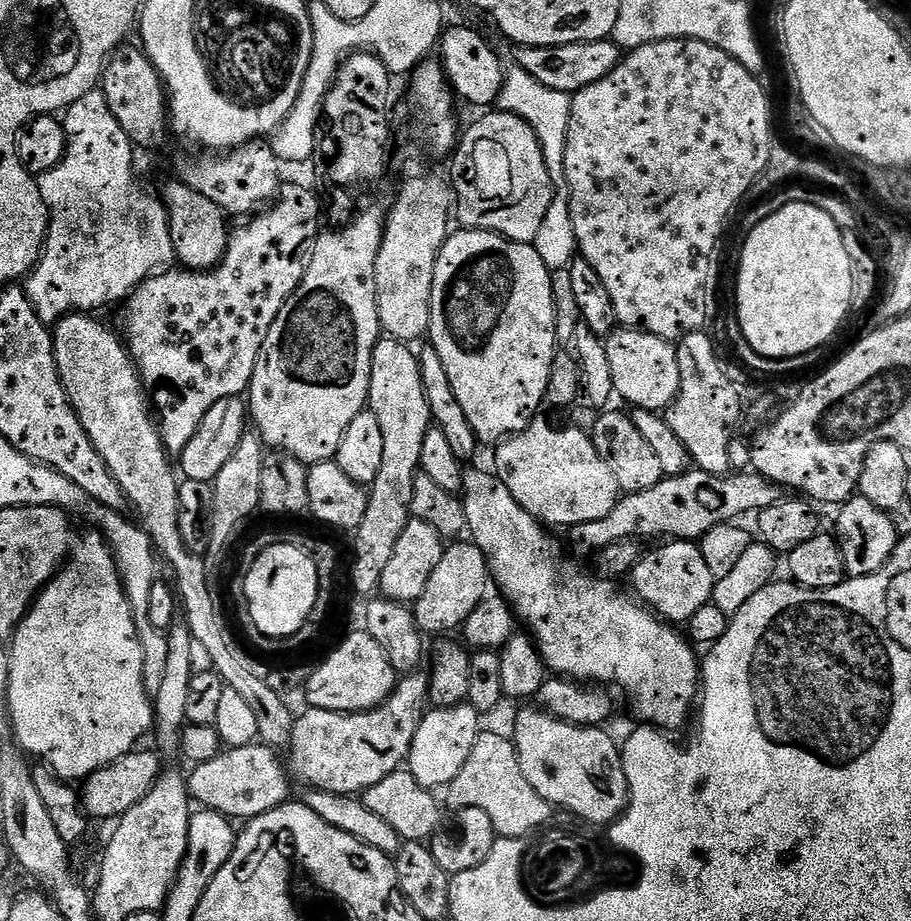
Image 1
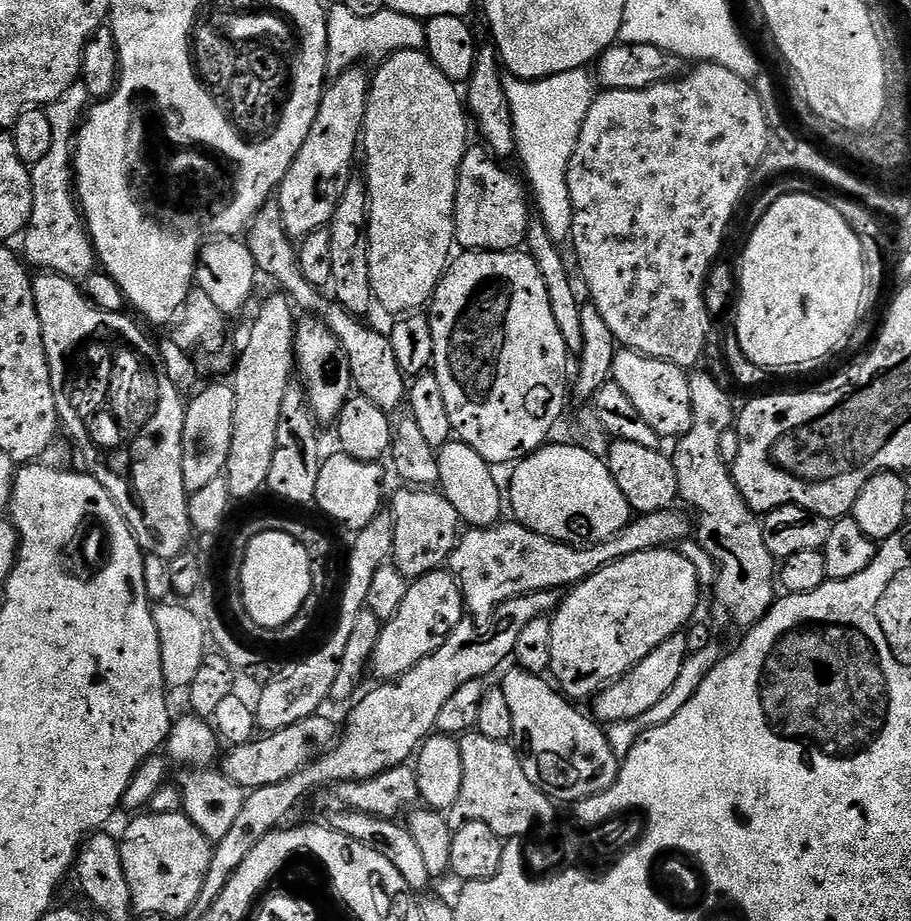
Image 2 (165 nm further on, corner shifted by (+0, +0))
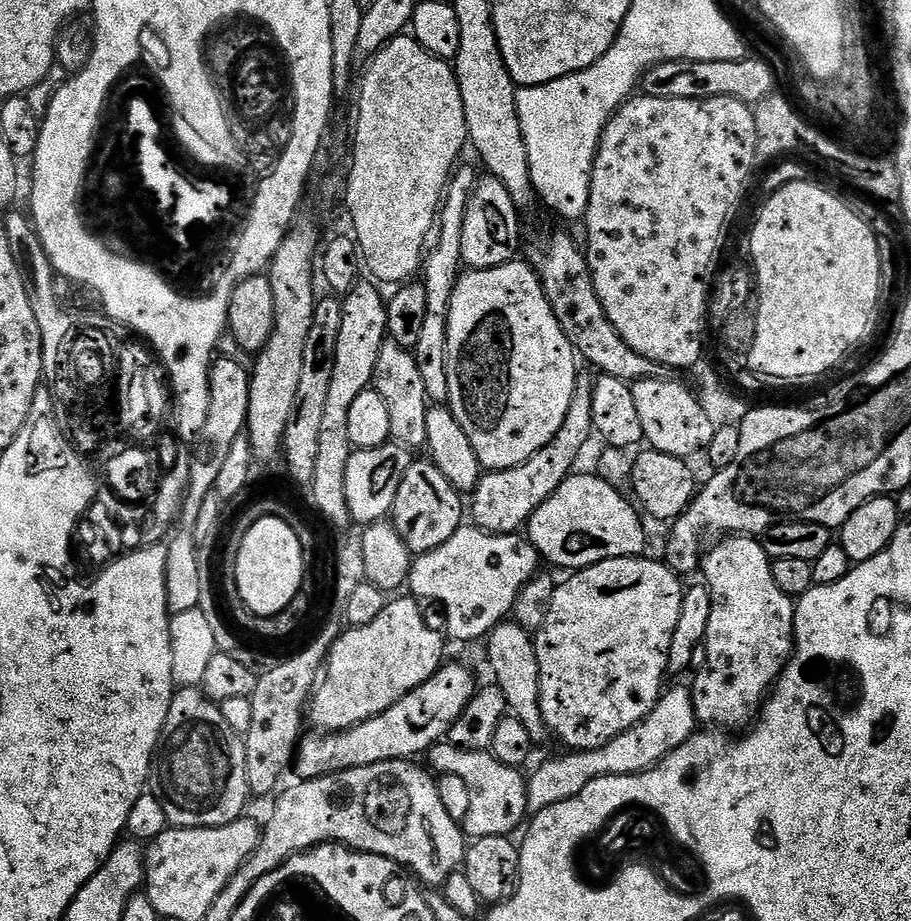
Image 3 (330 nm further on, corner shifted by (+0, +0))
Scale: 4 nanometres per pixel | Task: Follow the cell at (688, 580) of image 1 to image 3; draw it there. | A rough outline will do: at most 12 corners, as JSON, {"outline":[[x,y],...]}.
{"outline":[[610,558],[535,629],[540,718],[589,752],[660,700],[686,588]]}

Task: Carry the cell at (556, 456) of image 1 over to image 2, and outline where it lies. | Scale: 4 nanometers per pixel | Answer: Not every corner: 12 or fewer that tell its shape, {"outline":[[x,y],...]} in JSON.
{"outline":[[549,442],[511,472],[513,517],[577,546],[633,519],[607,463]]}

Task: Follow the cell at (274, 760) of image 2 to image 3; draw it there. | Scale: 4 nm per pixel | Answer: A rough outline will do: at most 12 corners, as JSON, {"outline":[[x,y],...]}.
{"outline":[[445,663],[390,710],[345,732],[301,735],[313,780],[415,761],[447,737],[477,691]]}

